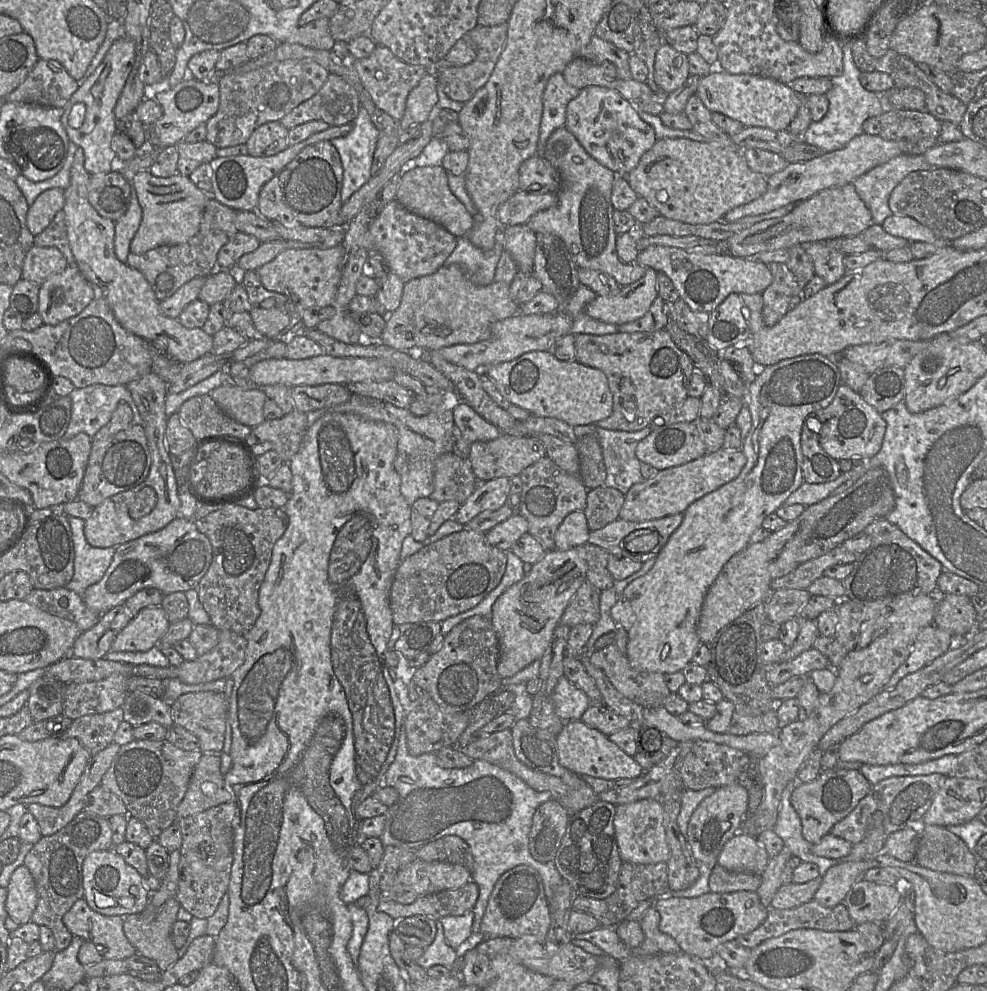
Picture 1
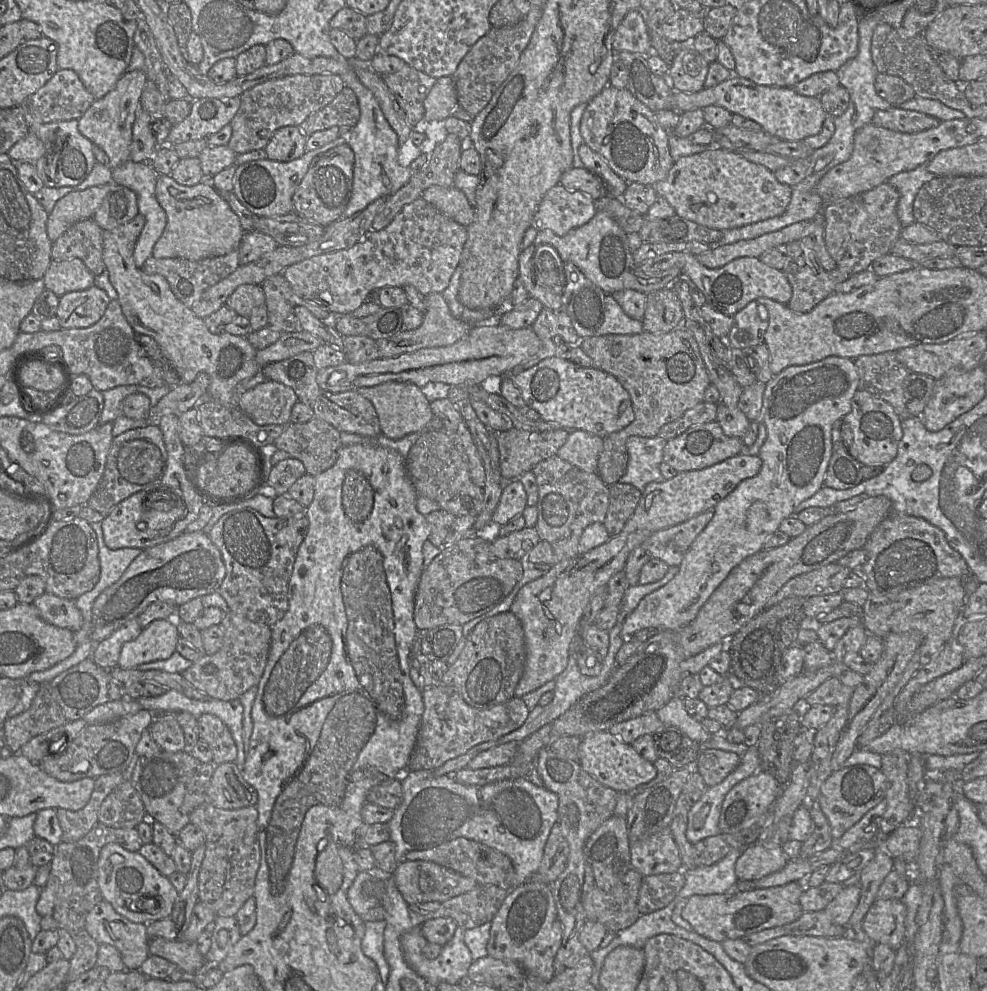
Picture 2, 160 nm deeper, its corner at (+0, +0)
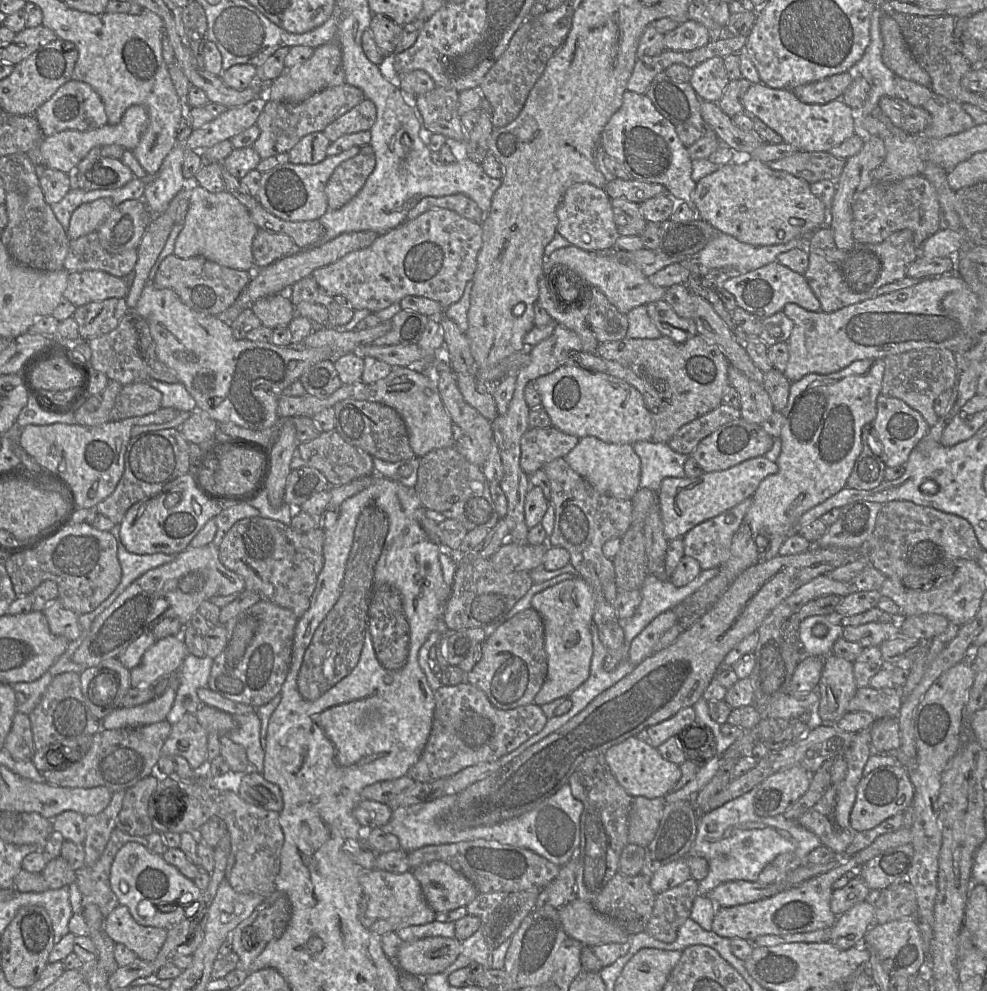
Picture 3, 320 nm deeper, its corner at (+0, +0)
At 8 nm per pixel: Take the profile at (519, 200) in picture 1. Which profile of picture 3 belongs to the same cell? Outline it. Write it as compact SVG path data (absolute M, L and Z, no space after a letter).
M576 183L563 194L556 210L558 224L557 234L571 245L587 251L606 251L615 247L620 236L614 222L611 198L604 189L588 183Z

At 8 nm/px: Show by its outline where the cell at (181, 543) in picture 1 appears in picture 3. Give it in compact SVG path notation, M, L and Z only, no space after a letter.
M212 543L202 547L188 546L176 554L171 562L148 570L126 587L94 619L87 637L72 660L87 668L104 660L117 659L140 636L152 632L159 620L176 617L186 626L203 601L216 596L240 594L244 590L244 580L220 561L218 547Z

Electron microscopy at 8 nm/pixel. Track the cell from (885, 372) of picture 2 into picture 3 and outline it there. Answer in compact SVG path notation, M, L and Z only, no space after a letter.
M920 349L890 355L884 358L885 370L881 394L898 398L918 411L931 427L937 423L939 416L934 410L938 396L951 391L957 378L956 359L952 349Z

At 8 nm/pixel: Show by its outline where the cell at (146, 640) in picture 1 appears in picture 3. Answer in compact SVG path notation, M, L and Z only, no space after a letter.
M180 636L158 639L143 654L139 665L130 670L131 686L154 686L164 678L175 677L188 654Z

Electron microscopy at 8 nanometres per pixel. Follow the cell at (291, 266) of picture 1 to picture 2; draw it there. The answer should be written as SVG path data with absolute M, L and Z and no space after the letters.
M419 198L406 204L392 222L379 231L371 230L351 248L317 255L287 267L283 277L294 292L309 303L325 308L330 313L352 313L374 290L386 286L403 288L414 286L421 294L441 293L460 263L467 240L467 228L439 212L433 205Z

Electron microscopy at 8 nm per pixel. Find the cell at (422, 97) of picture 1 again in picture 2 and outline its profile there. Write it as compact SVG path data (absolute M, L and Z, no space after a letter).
M452 77L438 78L424 101L426 121L445 120L459 106L457 91Z

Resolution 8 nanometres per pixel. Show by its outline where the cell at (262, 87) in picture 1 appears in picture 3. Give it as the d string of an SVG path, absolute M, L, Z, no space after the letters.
M345 83L325 88L298 103L267 101L255 124L260 129L260 135L252 148L262 159L288 153L304 136L323 132L330 123L365 99L360 89Z

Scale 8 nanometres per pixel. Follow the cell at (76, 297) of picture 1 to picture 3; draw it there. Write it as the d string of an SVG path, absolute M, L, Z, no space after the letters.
M110 298L77 307L73 319L83 340L99 337L114 330L129 312L125 299Z

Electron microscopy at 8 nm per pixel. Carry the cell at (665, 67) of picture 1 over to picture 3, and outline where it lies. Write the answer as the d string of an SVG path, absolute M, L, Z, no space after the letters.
M714 57L691 69L689 83L701 100L718 102L730 78L724 64L724 57Z

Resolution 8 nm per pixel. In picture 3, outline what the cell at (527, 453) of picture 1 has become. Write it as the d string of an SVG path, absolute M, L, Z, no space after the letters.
M554 426L530 427L520 441L520 466L526 474L531 475L555 459L565 458L576 447L579 439Z

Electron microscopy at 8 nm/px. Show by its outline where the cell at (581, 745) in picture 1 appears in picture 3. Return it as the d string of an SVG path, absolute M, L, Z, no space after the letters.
M630 737L610 747L603 756L616 781L632 797L664 798L681 778L677 764L665 760L657 748L637 737Z

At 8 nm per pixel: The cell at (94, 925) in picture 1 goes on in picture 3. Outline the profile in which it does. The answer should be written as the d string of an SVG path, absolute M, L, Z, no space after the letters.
M119 905L104 921L104 929L117 944L132 950L140 960L154 960L164 945L168 929L143 926L136 922L128 907Z

